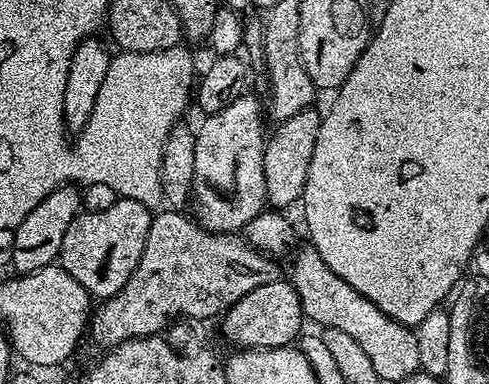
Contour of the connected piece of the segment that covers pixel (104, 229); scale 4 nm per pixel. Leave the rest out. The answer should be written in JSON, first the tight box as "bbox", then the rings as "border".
{"bbox":[58,197,153,298],"border":[[[125,197],[119,198],[114,207],[106,211],[77,213],[70,227],[66,227],[58,264],[74,275],[74,279],[78,279],[78,283],[82,283],[93,298],[113,297],[122,291],[126,279],[130,279],[134,267],[138,267],[138,259],[142,259],[142,247],[146,247],[146,235],[153,216],[149,206]]]}

